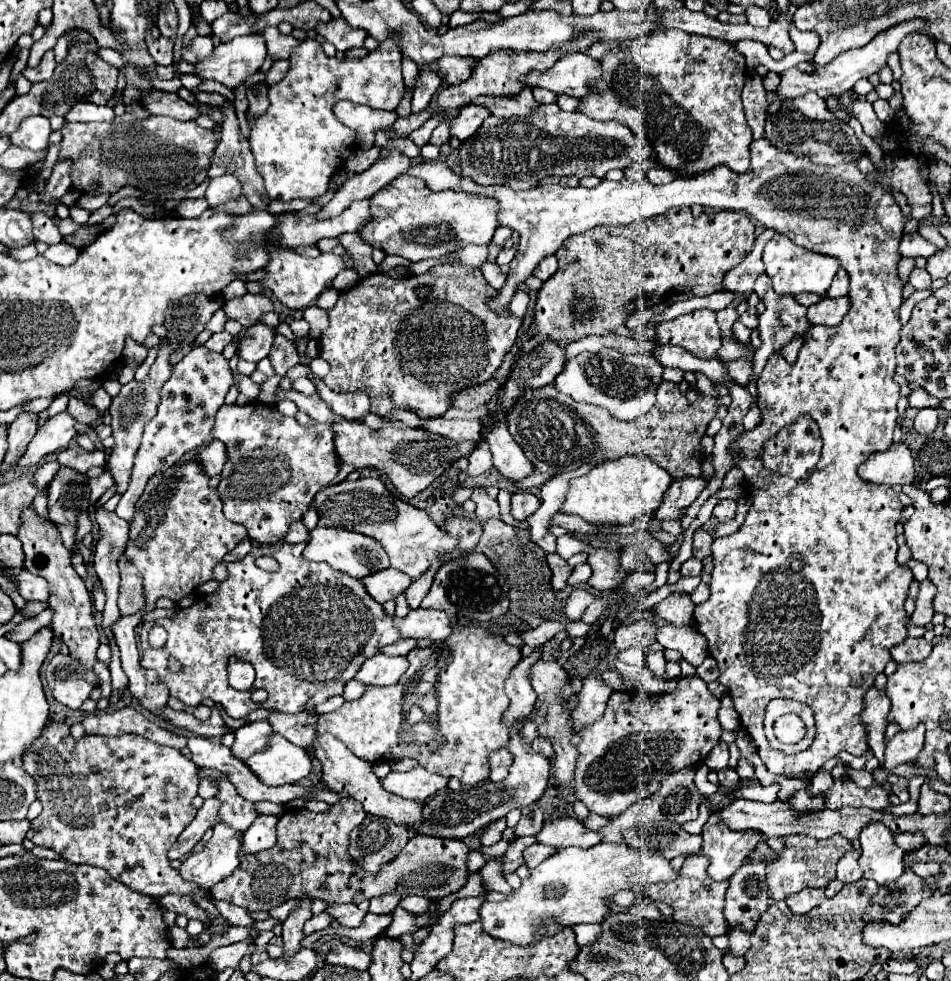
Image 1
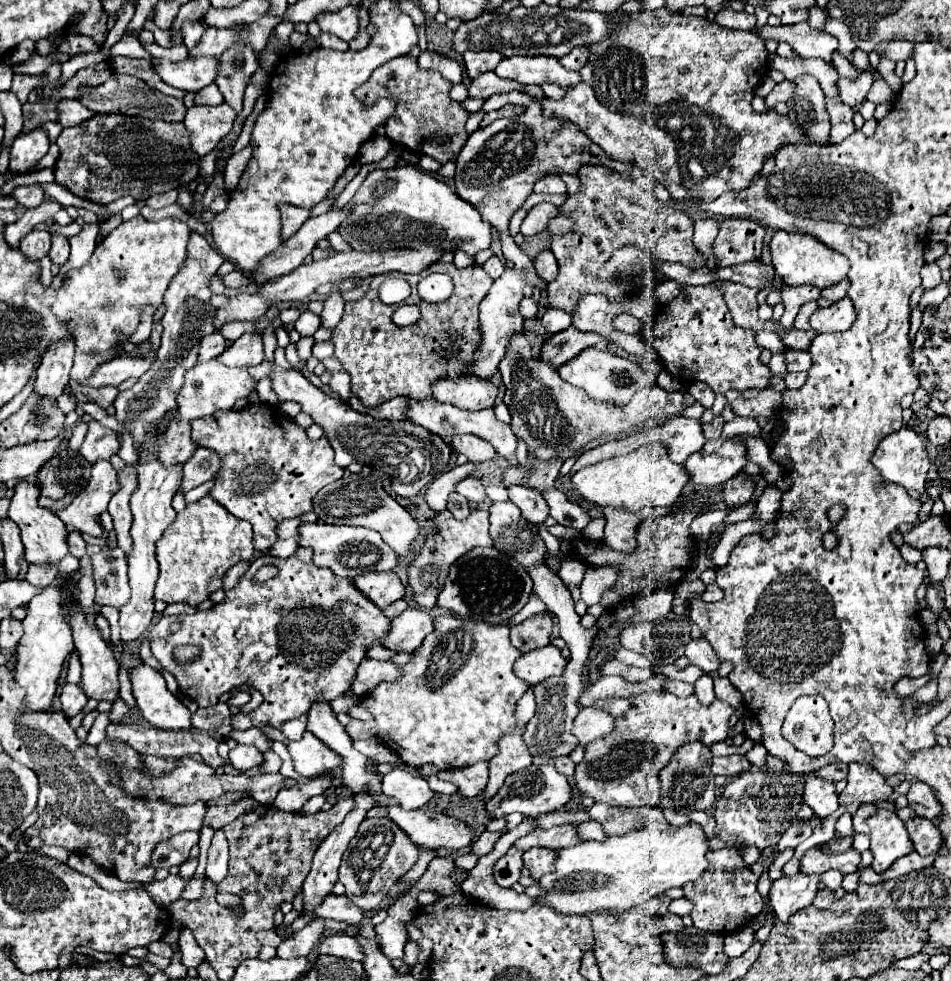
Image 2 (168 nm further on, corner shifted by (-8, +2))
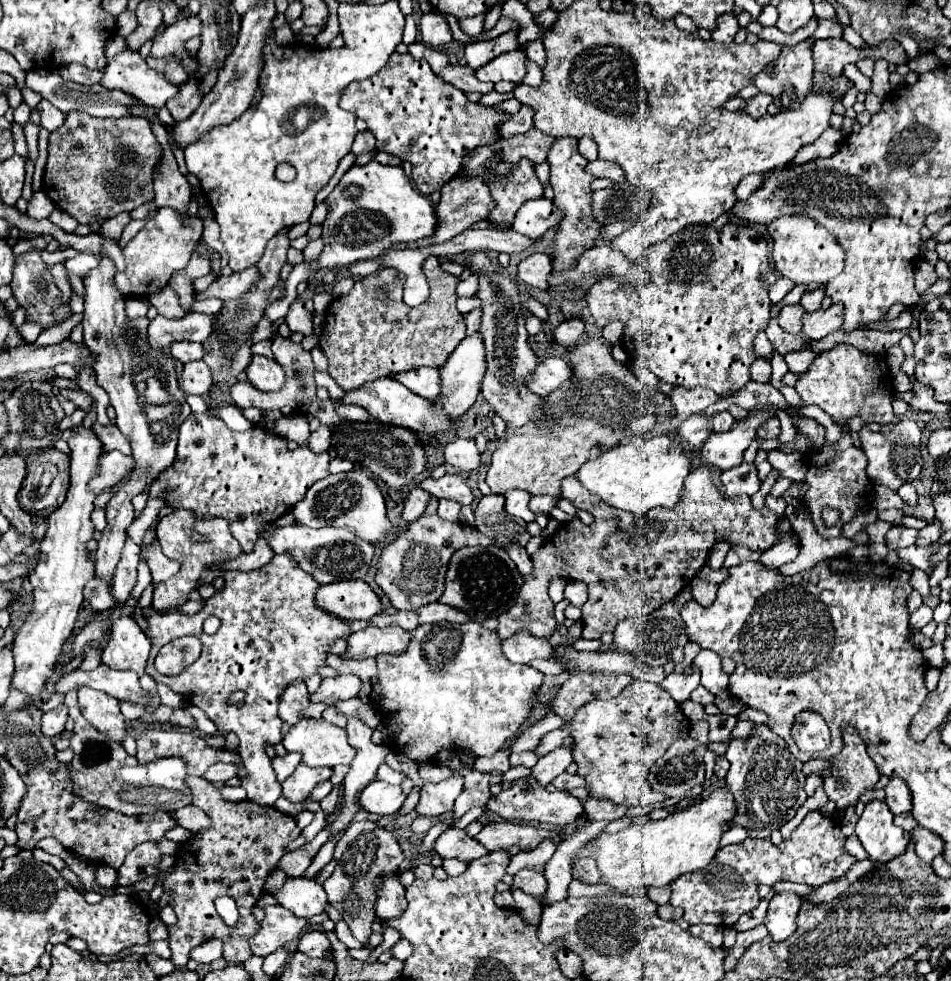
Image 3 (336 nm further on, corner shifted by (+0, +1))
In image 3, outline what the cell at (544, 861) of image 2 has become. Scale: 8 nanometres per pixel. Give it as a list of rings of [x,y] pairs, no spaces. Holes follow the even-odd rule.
[[[524,867],[514,875],[514,885],[520,887],[524,893],[528,895],[542,895],[546,893],[546,877],[532,869],[532,867]]]

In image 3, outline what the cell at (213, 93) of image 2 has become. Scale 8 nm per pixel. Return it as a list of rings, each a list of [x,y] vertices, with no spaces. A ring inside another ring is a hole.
[[[192,77],[182,85],[178,95],[174,95],[170,101],[166,101],[166,107],[170,109],[174,121],[182,121],[182,119],[190,117],[194,113],[194,109],[198,109],[200,101],[202,101],[200,81],[196,77]]]

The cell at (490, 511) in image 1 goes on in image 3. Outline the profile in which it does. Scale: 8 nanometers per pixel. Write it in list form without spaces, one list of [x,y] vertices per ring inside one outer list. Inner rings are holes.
[[[444,475],[440,479],[424,479],[420,483],[422,489],[426,489],[430,495],[438,497],[438,499],[452,499],[458,501],[462,505],[470,505],[472,503],[472,491],[470,487],[464,483],[464,479],[460,475]]]

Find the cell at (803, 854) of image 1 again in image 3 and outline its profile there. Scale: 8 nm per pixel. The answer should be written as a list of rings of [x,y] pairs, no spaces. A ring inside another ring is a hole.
[[[776,893],[770,899],[768,917],[764,925],[770,931],[772,941],[784,941],[796,931],[796,913],[802,905],[802,897],[796,893]]]

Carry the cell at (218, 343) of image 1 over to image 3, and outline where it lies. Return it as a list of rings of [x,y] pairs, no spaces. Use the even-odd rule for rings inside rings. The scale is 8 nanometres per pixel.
[[[176,341],[170,347],[170,353],[182,361],[182,363],[190,363],[190,361],[198,361],[204,357],[204,347],[202,343],[192,343],[192,341]]]

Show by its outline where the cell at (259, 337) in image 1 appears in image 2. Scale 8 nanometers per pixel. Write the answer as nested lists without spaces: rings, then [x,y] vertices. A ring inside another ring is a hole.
[[[242,334],[216,360],[220,360],[224,366],[230,366],[230,368],[232,366],[238,366],[238,368],[258,366],[264,360],[262,338],[256,336],[256,334]]]

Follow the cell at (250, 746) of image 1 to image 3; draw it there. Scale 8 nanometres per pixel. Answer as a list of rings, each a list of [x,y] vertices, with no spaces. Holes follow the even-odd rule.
[[[216,763],[212,765],[204,777],[210,781],[210,783],[216,783],[216,781],[226,781],[230,777],[236,777],[238,775],[238,769],[240,765],[230,765],[230,763]]]

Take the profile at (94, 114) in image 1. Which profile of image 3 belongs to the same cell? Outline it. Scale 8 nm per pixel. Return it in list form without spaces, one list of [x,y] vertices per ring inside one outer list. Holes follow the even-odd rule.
[[[42,99],[42,101],[38,103],[38,111],[40,111],[40,115],[42,115],[40,127],[44,127],[44,129],[48,129],[48,131],[58,129],[58,127],[62,125],[62,121],[66,121],[66,113],[62,113],[60,109],[56,109],[56,107],[54,107],[50,101],[46,101],[46,99]]]

